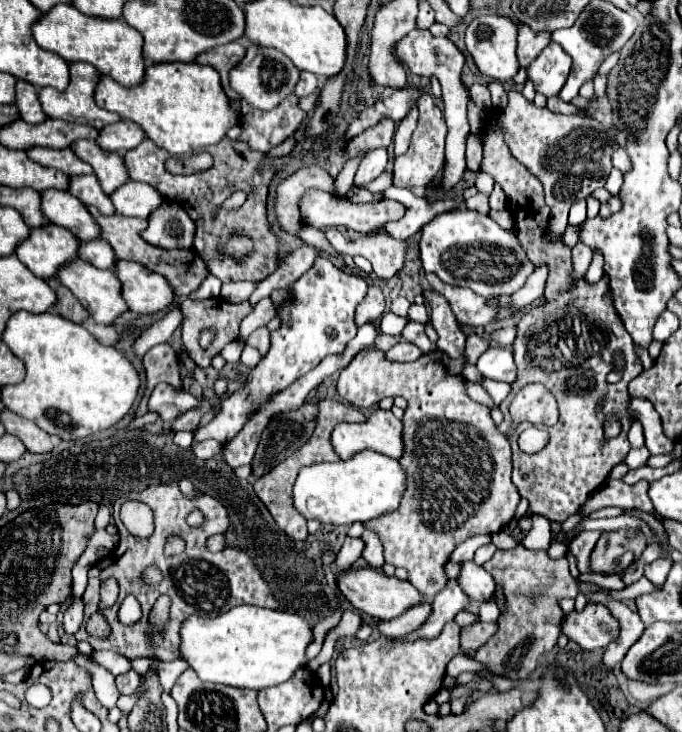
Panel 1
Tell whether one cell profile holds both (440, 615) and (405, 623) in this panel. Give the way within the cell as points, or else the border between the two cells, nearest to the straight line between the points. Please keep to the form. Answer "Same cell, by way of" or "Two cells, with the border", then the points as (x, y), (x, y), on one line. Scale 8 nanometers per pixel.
Two cells, with the border (391, 639), (403, 637), (415, 631), (420, 625), (423, 625), (423, 622), (430, 616), (431, 602)

